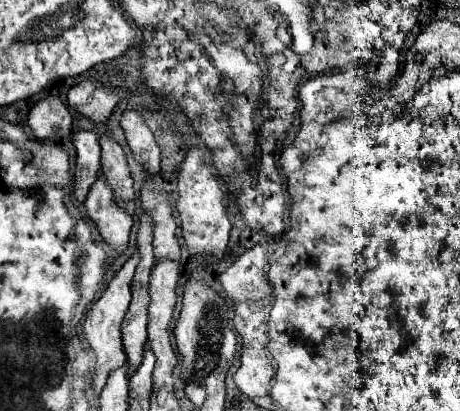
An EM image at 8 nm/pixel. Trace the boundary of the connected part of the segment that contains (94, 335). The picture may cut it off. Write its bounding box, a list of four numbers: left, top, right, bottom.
[83,252,139,394]

